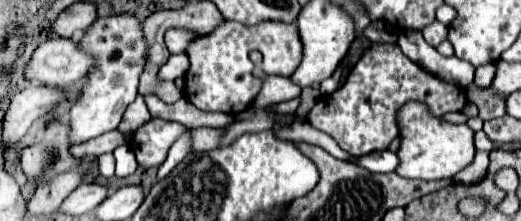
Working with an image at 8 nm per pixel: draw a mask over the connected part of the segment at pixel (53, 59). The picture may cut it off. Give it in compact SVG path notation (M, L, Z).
M49 39L41 43L27 67L25 67L25 79L29 83L39 83L45 87L69 87L77 81L81 81L89 67L93 65L93 59L89 55L83 55L83 51L77 49L77 39Z

